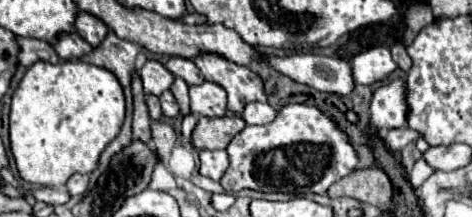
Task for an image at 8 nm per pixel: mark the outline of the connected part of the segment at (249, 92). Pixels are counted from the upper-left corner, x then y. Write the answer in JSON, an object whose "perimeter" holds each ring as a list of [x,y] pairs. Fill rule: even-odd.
{"perimeter":[[[215,53],[195,57],[195,65],[207,81],[217,83],[227,91],[227,107],[233,113],[241,113],[251,101],[267,101],[263,81],[249,67],[239,67]]]}

